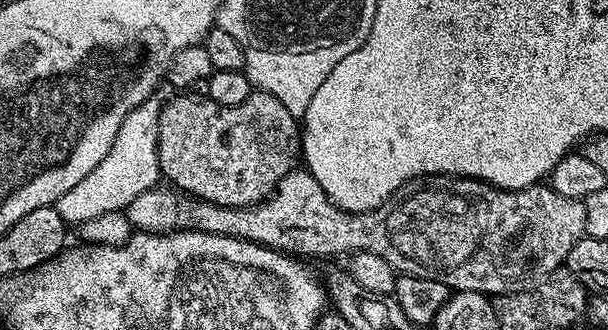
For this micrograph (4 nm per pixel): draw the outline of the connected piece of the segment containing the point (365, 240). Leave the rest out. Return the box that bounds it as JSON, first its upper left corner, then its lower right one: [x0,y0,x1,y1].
[126,169,586,297]

